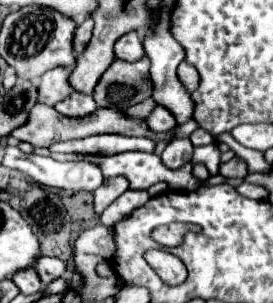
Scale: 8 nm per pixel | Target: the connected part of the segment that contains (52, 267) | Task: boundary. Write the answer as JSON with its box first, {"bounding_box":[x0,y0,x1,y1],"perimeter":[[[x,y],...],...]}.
{"bounding_box":[35,256,67,286],"perimeter":[[[43,256],[43,258],[37,260],[35,270],[37,270],[37,274],[41,276],[41,282],[47,286],[47,284],[51,284],[53,280],[57,280],[57,278],[63,276],[63,272],[67,270],[67,260]]]}

